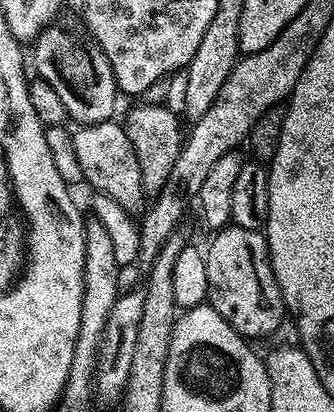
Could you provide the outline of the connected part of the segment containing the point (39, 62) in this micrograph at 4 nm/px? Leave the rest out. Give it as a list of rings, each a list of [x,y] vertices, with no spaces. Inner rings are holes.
[[[72,19],[66,25],[50,23],[41,30],[32,42],[33,57],[31,53],[31,65],[37,68],[36,76],[45,81],[51,87],[55,87],[55,92],[59,99],[63,99],[63,107],[70,118],[73,117],[81,125],[94,125],[100,121],[108,121],[114,116],[113,108],[117,105],[119,90],[117,80],[111,71],[111,63],[107,55],[103,53],[97,40],[93,38],[85,26],[84,21]]]

